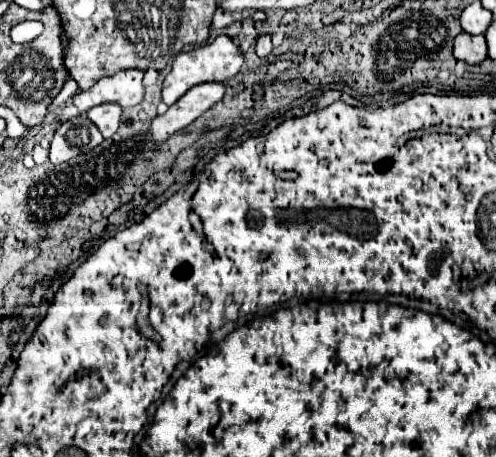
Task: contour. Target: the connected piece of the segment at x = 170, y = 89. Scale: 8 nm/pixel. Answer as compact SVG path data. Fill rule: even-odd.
M227 35L217 37L209 45L191 49L187 53L179 53L173 61L171 73L163 81L163 103L173 105L179 97L183 97L191 87L195 87L199 83L211 83L211 81L225 83L225 81L229 81L231 77L235 77L239 73L241 65L243 65L243 55Z

